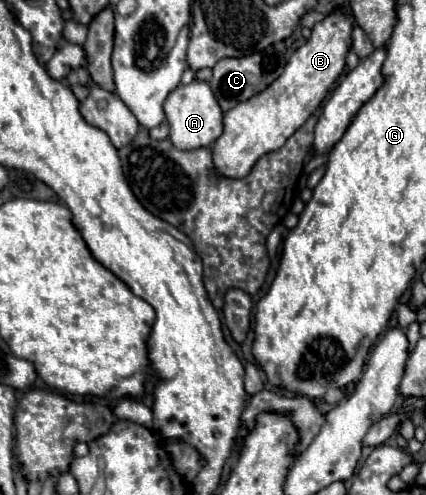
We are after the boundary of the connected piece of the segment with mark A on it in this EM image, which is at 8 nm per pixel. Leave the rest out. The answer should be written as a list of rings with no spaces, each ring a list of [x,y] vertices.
[[[192,81],[190,85],[180,85],[164,101],[164,113],[170,125],[170,141],[176,149],[190,151],[198,147],[210,147],[222,135],[222,109],[212,97],[212,89],[204,81]]]

